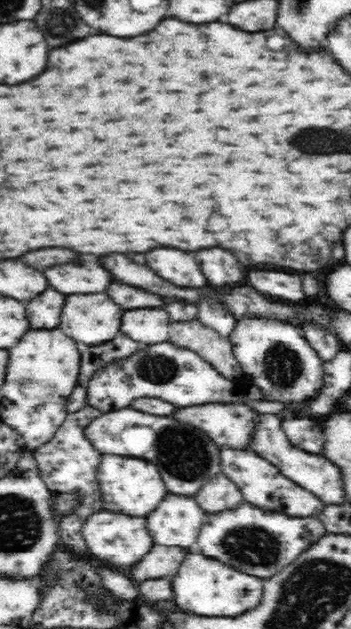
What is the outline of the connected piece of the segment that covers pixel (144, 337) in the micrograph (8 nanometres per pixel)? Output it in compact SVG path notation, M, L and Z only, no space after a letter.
M137 309L125 311L123 333L142 344L155 345L167 341L169 315L163 309Z

